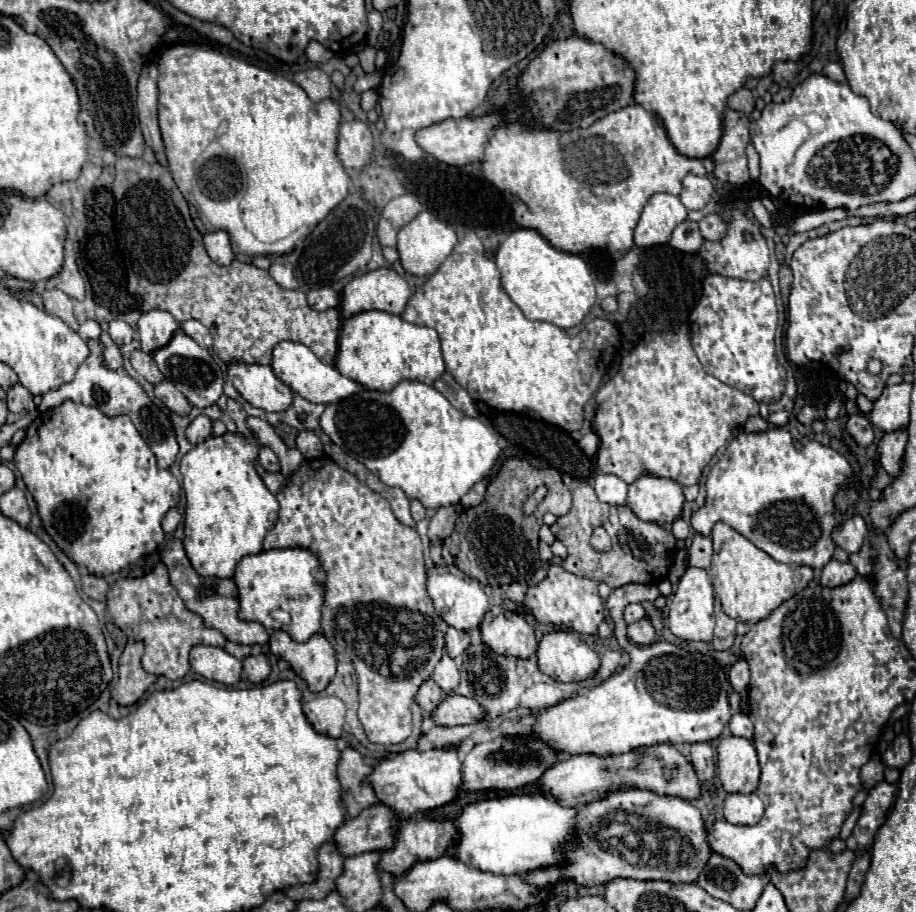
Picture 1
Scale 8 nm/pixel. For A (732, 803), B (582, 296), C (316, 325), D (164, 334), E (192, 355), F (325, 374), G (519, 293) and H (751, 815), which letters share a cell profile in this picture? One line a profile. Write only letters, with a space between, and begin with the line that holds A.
A H
B G
C
D
E
F

